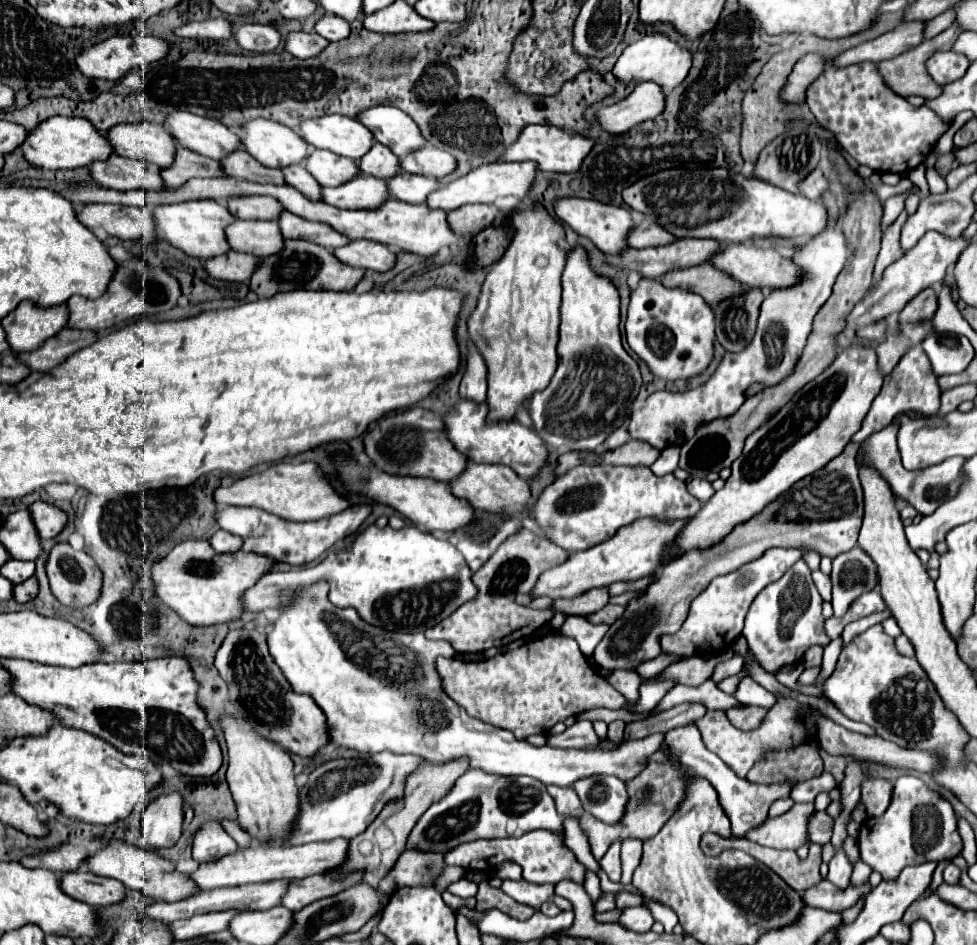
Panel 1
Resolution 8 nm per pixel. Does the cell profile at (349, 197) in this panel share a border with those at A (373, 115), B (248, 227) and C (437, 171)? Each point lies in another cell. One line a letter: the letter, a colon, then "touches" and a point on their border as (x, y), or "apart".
A: apart
B: apart
C: apart

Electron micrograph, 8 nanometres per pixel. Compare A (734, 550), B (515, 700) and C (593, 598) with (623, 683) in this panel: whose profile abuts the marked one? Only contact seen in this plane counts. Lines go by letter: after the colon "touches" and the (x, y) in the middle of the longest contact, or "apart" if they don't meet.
A: touches (622, 669)
B: touches (617, 691)
C: apart

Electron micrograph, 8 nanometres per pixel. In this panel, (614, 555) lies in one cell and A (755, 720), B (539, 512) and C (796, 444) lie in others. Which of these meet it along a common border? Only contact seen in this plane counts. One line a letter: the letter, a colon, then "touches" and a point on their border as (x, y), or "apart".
A: apart
B: touches (627, 525)
C: touches (676, 536)

